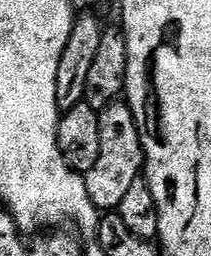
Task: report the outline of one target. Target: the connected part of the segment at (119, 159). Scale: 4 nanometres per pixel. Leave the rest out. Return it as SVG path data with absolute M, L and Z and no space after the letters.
M117 102L106 106L100 113L102 126L102 150L98 150L98 162L83 173L86 194L98 210L119 209L123 196L129 192L131 184L141 179L144 170L144 147L140 141L140 131L132 108L127 102Z

